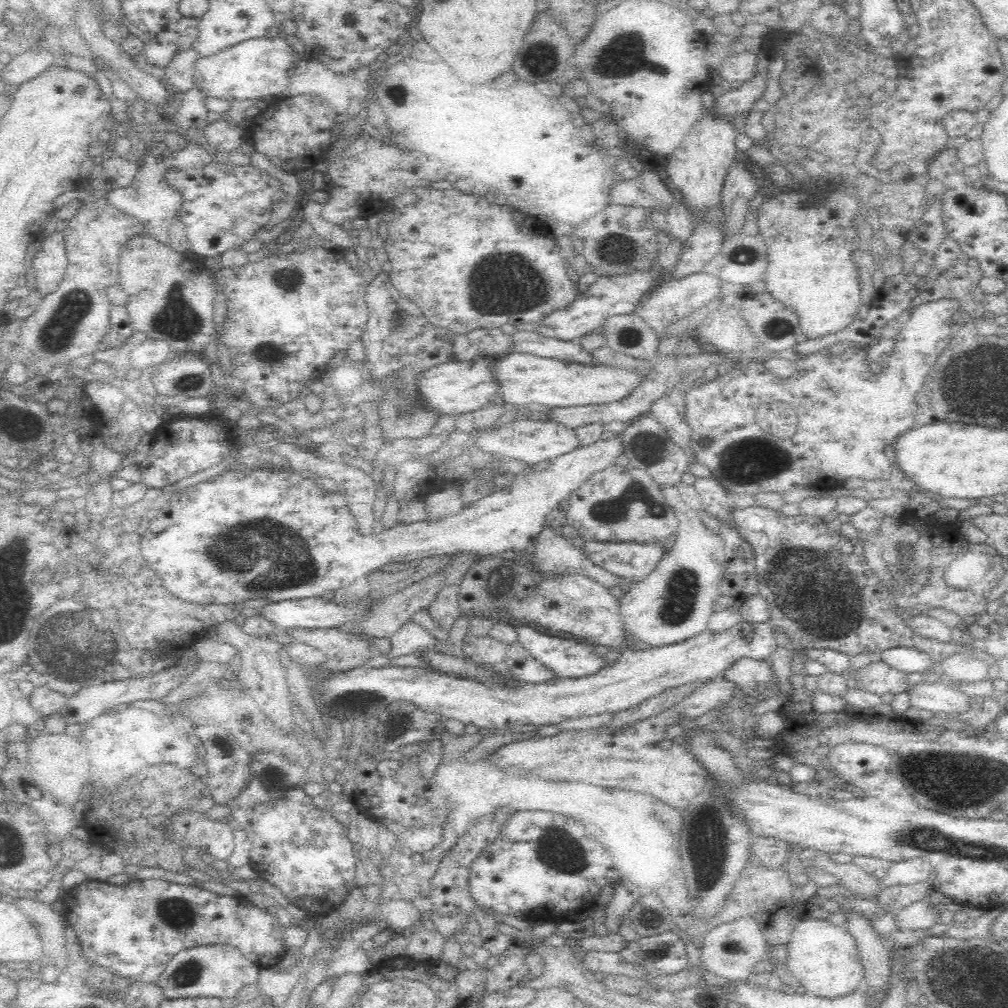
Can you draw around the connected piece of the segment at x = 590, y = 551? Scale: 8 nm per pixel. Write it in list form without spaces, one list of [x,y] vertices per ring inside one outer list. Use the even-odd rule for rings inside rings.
[[[586,539],[579,544],[583,553],[596,566],[609,570],[623,581],[640,580],[654,570],[670,545],[669,539],[653,542],[600,542]],[[586,544],[586,546],[582,546]]]

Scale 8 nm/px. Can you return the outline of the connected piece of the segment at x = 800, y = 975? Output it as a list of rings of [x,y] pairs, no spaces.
[[[818,908],[810,918],[806,916],[806,920],[802,919],[796,926],[785,947],[785,965],[806,990],[818,992],[818,996],[840,996],[856,988],[863,988],[865,966],[860,956],[859,944],[840,917]]]

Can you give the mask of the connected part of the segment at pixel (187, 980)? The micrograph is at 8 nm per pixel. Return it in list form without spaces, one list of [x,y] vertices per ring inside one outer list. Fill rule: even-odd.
[[[216,943],[180,950],[166,962],[162,974],[153,982],[166,999],[216,996],[227,1000],[234,998],[238,990],[256,984],[261,969],[236,947]]]

